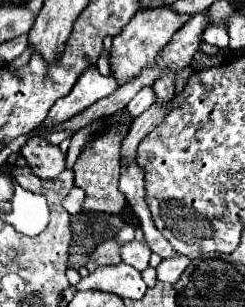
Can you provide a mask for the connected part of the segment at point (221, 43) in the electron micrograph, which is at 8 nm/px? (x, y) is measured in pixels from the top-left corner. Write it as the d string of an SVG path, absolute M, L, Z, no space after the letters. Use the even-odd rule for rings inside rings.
M209 25L207 31L203 33L203 41L209 45L215 45L219 49L227 49L229 45L229 35L225 25Z

